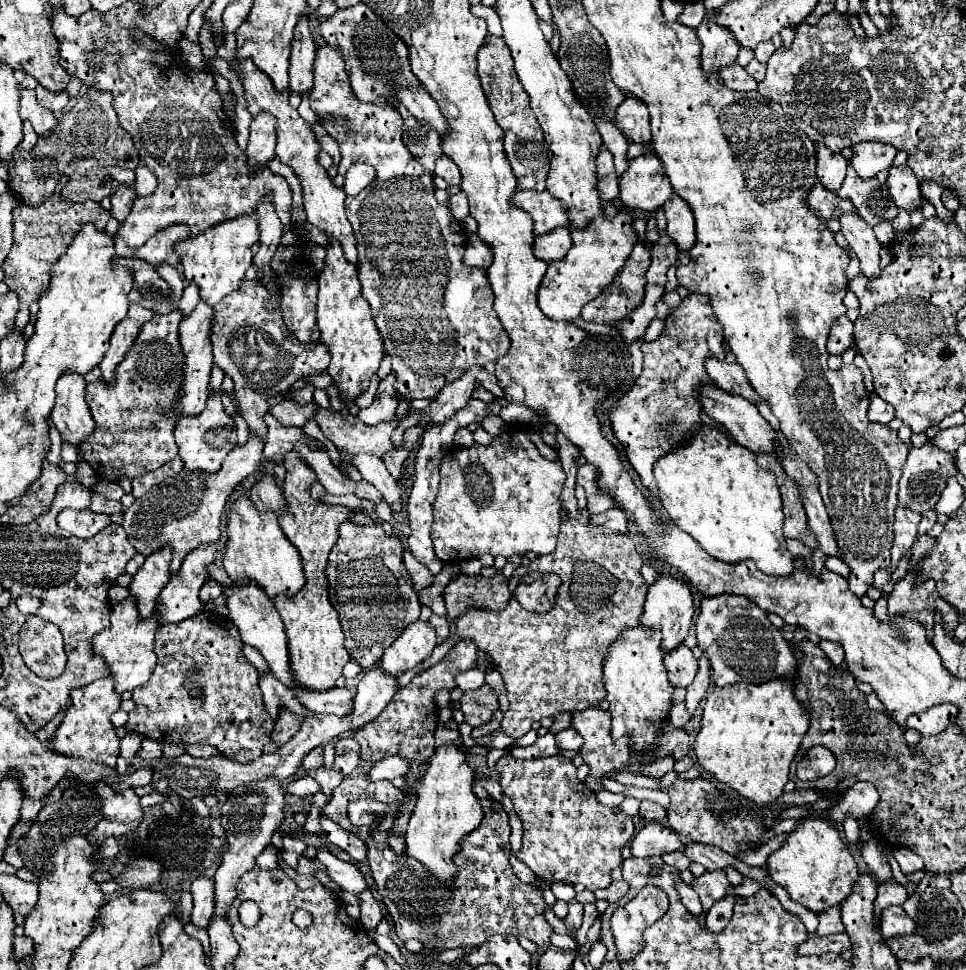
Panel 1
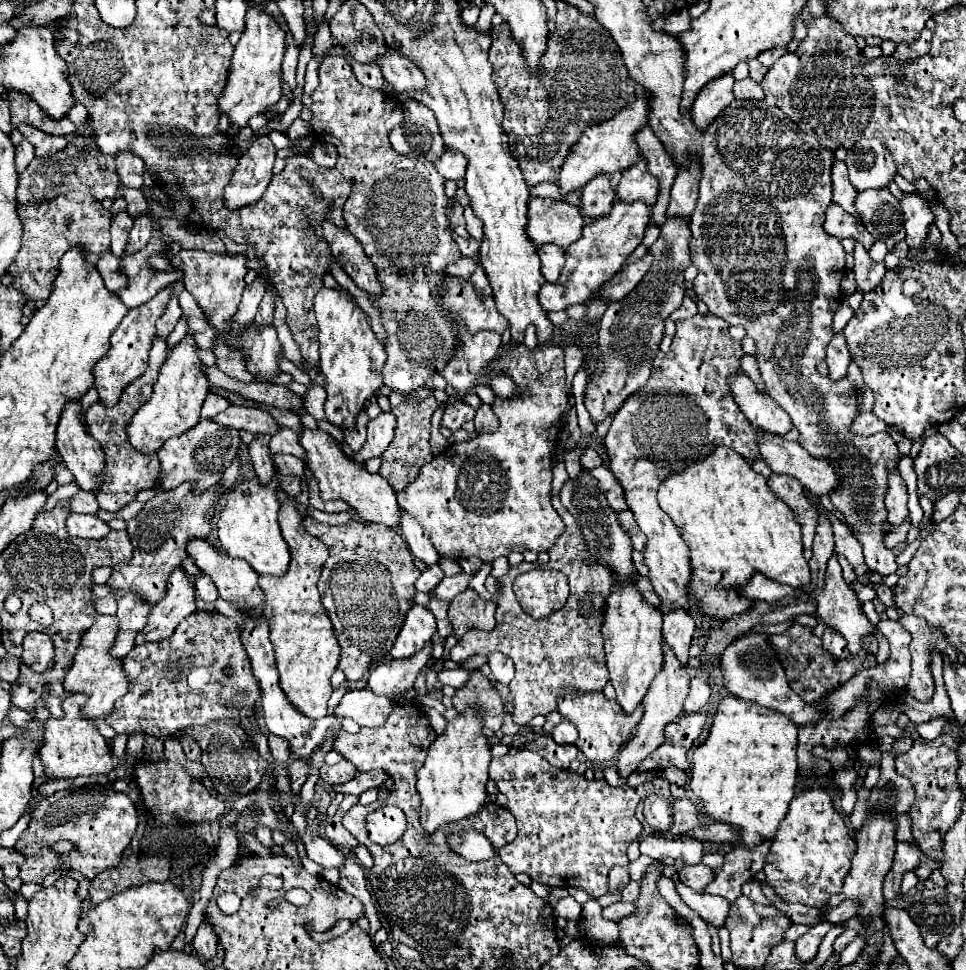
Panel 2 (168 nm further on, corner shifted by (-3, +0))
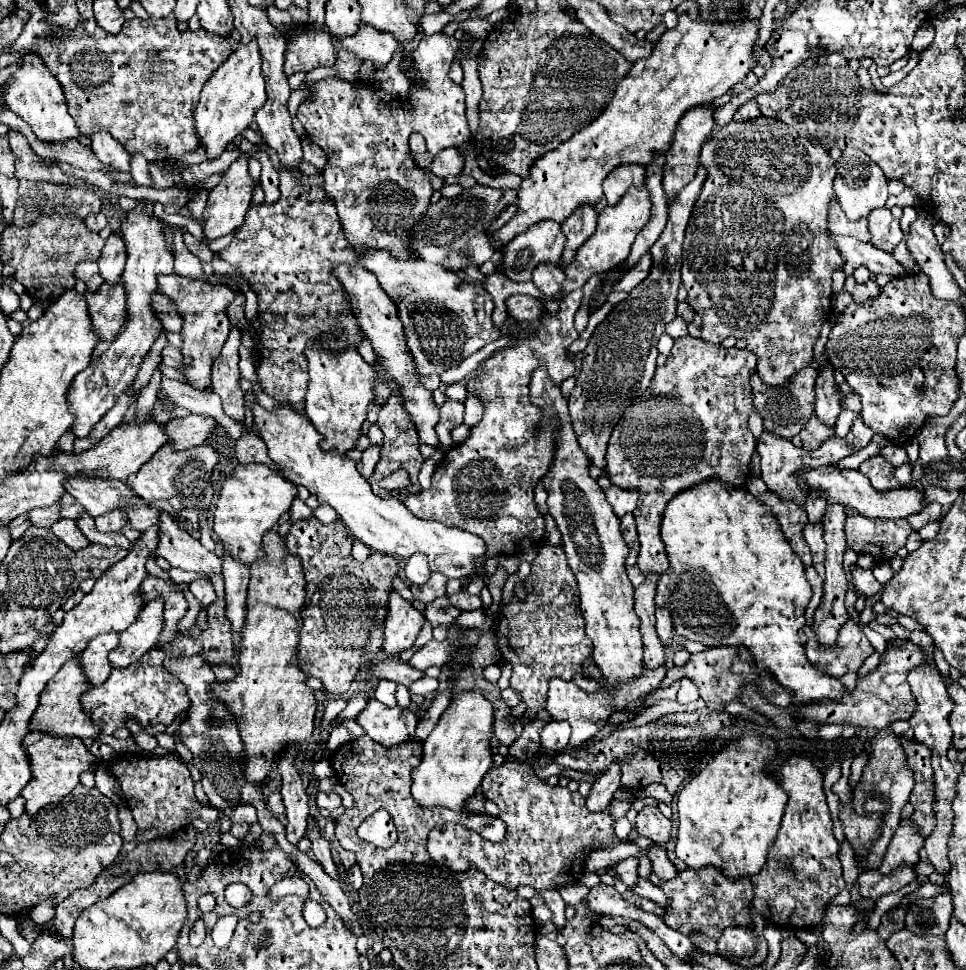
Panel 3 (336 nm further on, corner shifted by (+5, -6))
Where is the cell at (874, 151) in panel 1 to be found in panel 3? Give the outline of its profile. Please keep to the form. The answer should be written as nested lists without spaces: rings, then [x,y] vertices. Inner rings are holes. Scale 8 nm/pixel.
[[[848,148],[842,152],[842,156],[836,160],[836,178],[834,178],[834,188],[838,194],[840,208],[848,216],[848,220],[860,220],[868,218],[868,214],[874,208],[882,208],[888,200],[888,180],[882,172],[882,168],[872,162],[862,150]]]

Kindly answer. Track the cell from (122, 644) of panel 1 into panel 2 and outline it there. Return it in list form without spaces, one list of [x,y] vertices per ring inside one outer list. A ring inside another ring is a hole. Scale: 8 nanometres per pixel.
[[[98,616],[96,624],[92,624],[92,628],[88,628],[84,632],[78,652],[74,656],[74,664],[66,674],[64,686],[68,692],[88,694],[88,702],[82,706],[86,718],[100,718],[100,716],[108,714],[112,710],[114,702],[118,698],[122,698],[130,688],[130,680],[124,676],[124,668],[122,668],[124,662],[110,654],[114,640],[118,636],[118,630],[120,630],[120,622],[116,616]]]

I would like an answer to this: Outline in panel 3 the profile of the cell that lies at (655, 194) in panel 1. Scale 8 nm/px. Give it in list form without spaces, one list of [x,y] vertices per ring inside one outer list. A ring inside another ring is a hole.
[[[622,164],[614,168],[604,180],[604,198],[610,206],[614,206],[630,186],[642,186],[646,180],[644,166],[640,164]]]

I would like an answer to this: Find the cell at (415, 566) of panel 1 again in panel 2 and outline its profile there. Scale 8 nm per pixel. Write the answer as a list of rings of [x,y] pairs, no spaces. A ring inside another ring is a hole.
[[[438,564],[428,566],[428,568],[420,574],[420,578],[418,578],[418,582],[416,582],[416,588],[418,588],[420,592],[432,592],[442,578],[444,578],[444,572],[440,570]]]

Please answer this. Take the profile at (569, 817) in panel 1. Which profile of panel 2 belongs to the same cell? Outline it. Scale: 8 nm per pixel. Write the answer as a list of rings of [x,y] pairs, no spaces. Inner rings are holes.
[[[528,750],[492,758],[490,778],[508,798],[506,808],[518,824],[516,840],[496,849],[480,832],[464,830],[462,834],[452,834],[448,838],[452,850],[468,860],[486,860],[496,854],[512,874],[524,872],[534,882],[550,888],[576,886],[586,890],[592,898],[604,896],[608,892],[610,868],[628,864],[626,848],[642,832],[642,826],[634,816],[636,804],[640,802],[636,790],[630,786],[614,788],[608,786],[606,780],[586,780],[576,770],[556,768],[540,758],[540,754]]]

